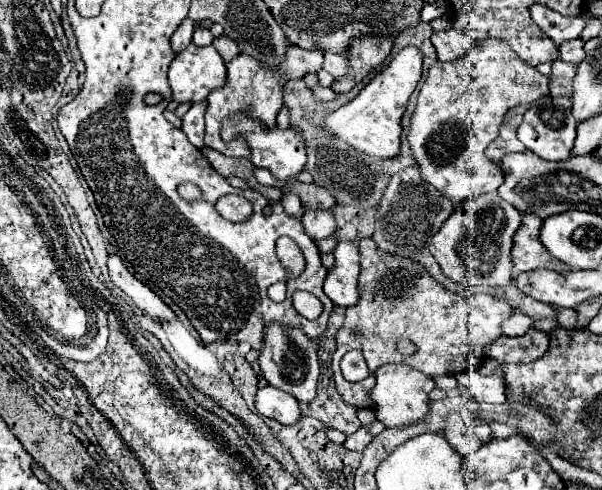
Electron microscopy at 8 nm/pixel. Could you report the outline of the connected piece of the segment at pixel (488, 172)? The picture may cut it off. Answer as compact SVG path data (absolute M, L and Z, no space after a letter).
M482 39L480 45L470 47L466 55L462 55L456 61L444 63L436 61L430 67L428 79L422 85L416 101L416 109L410 121L408 141L412 145L412 153L416 157L416 163L420 165L422 179L430 185L434 185L442 195L454 201L454 205L464 203L466 199L482 193L496 191L502 181L502 167L490 163L484 155L486 147L498 137L498 127L504 119L504 115L518 105L532 103L548 93L548 77L542 75L536 67L526 65L510 47L506 41L500 39Z

